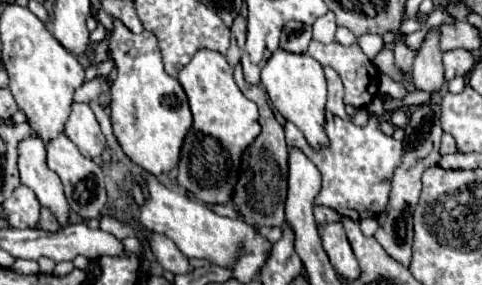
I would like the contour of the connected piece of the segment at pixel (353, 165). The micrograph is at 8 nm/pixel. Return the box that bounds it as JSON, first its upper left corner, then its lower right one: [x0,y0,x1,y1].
[285,115,403,221]

